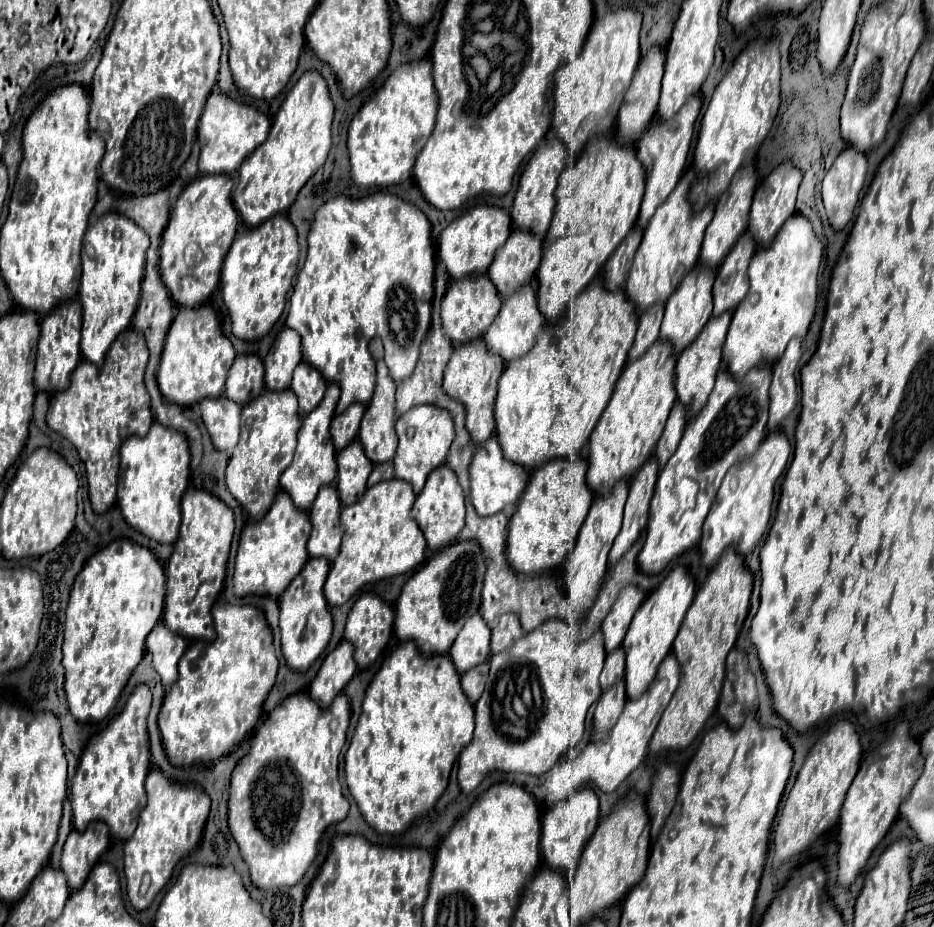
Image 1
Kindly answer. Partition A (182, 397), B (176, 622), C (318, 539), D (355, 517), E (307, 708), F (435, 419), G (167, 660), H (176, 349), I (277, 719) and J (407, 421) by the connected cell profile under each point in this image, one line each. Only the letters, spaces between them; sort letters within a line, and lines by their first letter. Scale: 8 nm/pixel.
A H
B
C
D
E I
F J
G

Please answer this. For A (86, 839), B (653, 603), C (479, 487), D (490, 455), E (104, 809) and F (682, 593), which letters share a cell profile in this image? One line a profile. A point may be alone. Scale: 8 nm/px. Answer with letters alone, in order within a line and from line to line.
A
B F
C D
E

